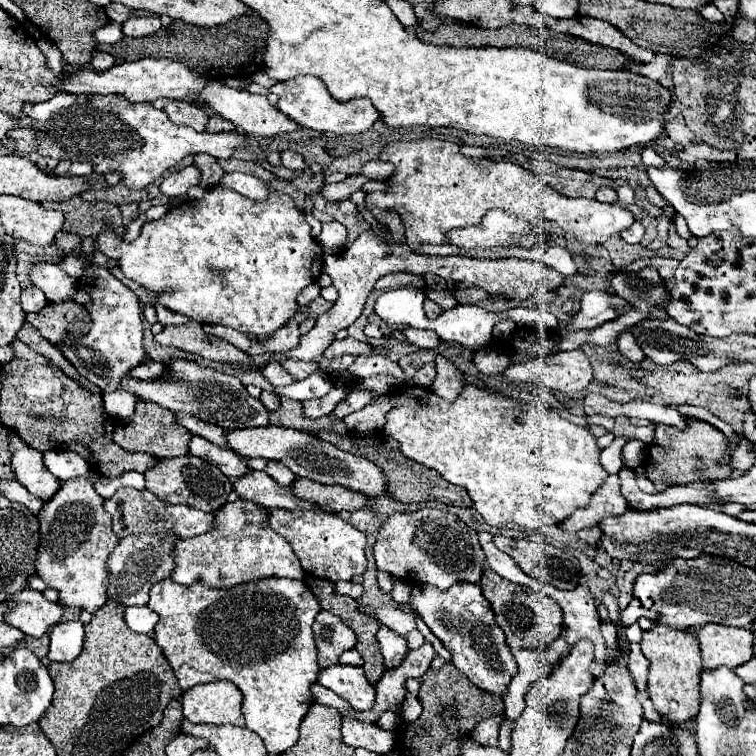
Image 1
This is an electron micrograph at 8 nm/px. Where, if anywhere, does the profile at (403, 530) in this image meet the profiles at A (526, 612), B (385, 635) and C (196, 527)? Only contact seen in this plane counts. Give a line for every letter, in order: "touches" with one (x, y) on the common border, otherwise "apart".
A: touches (481, 575)
B: apart
C: apart

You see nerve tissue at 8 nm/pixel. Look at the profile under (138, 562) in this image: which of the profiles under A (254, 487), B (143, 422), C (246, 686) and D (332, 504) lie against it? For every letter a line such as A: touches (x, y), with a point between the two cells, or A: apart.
A: apart
B: apart
C: touches (155, 584)
D: apart

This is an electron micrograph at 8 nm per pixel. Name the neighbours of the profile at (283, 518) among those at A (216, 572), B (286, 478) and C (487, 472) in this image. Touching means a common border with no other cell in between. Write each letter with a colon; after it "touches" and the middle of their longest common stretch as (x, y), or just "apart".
A: touches (286, 540)
B: apart
C: apart

